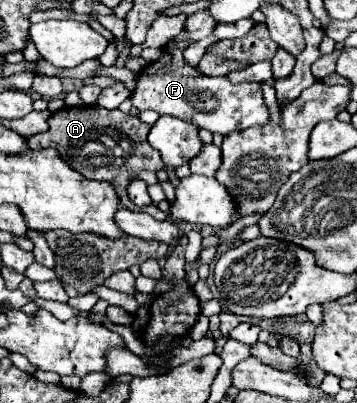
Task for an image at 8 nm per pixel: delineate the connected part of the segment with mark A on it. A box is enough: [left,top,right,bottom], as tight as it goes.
[26,104,168,221]

